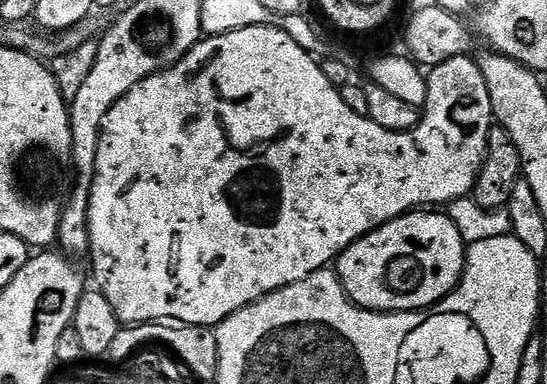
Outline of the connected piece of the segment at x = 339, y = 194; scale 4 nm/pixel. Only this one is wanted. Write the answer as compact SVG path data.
M279 25L247 27L225 35L205 36L193 45L183 60L135 84L135 88L131 88L131 92L127 92L127 96L120 98L111 112L107 112L101 125L93 184L87 190L88 257L93 258L96 285L114 308L121 324L165 324L172 320L182 326L216 328L223 320L227 320L227 316L247 308L252 302L287 288L311 276L316 270L326 269L342 250L364 234L371 233L377 226L404 214L412 214L418 208L445 208L448 202L468 199L472 195L481 165L486 159L487 140L495 125L487 80L483 80L483 72L472 57L452 58L428 71L429 91L423 113L415 129L407 132L379 128L379 124L372 122L366 115L351 112L351 108L343 104L340 89L327 80L322 63L316 60L312 53L301 48Z

